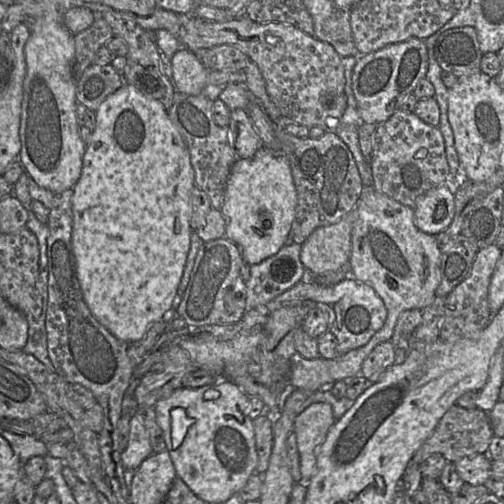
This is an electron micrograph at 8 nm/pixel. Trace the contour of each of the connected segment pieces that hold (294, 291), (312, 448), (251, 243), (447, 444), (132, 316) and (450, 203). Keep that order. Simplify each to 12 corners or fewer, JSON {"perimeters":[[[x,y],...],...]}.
{"perimeters":[[[309,274],[260,310],[306,300],[328,312],[339,355],[367,344],[387,318],[370,285]],[[326,402],[295,417],[302,481],[315,474],[318,448],[335,421]],[[262,147],[231,167],[224,237],[258,264],[284,246],[297,193]],[[454,404],[409,462],[488,453],[488,413]],[[163,104],[96,111],[73,187],[83,299],[132,344],[173,311],[195,172]],[[437,186],[416,200],[414,224],[438,235],[455,215],[455,194]]]}

